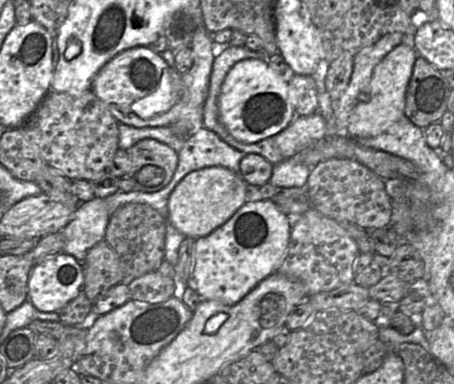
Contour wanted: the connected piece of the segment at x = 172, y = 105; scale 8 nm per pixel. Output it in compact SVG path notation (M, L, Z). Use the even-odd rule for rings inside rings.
M148 46L125 50L107 62L96 74L91 91L104 102L118 123L135 128L168 127L176 121L188 101L188 92L182 75L169 67L159 53Z

